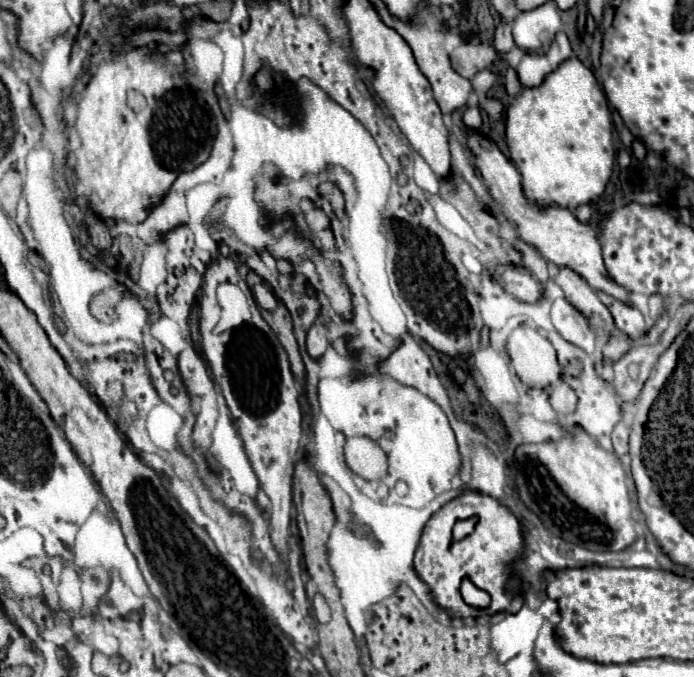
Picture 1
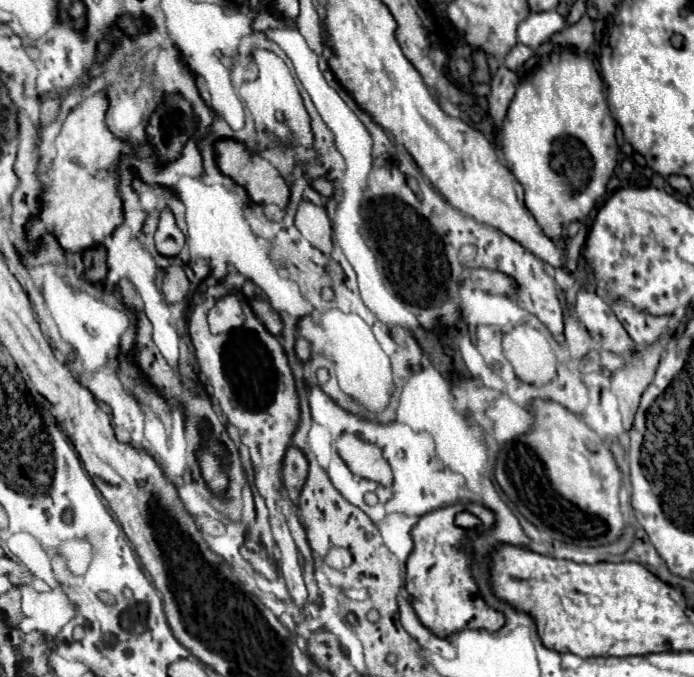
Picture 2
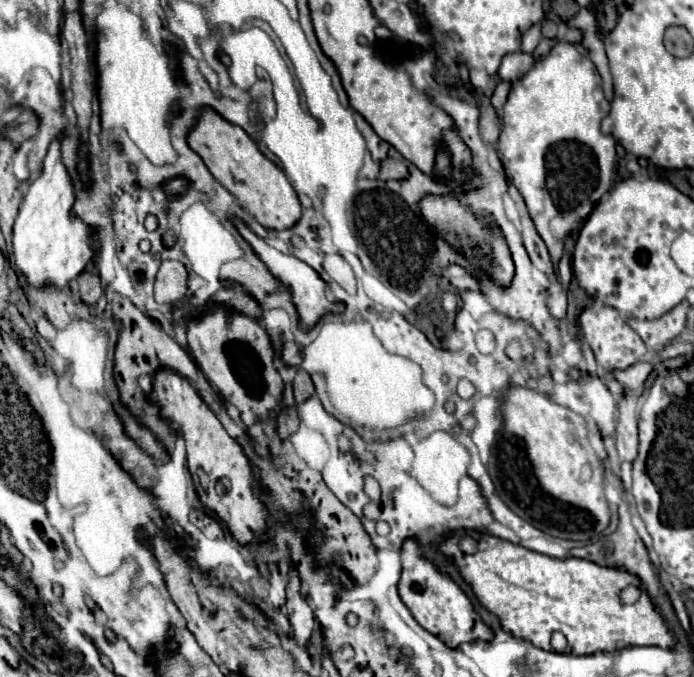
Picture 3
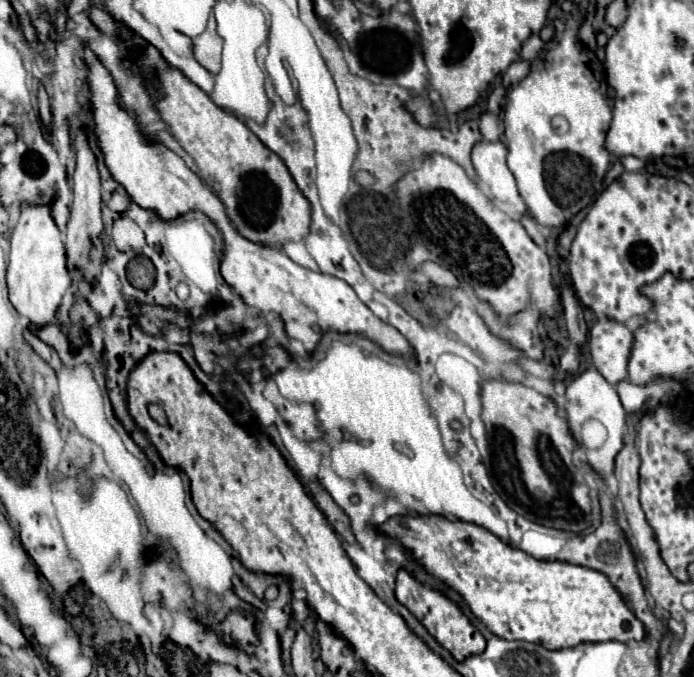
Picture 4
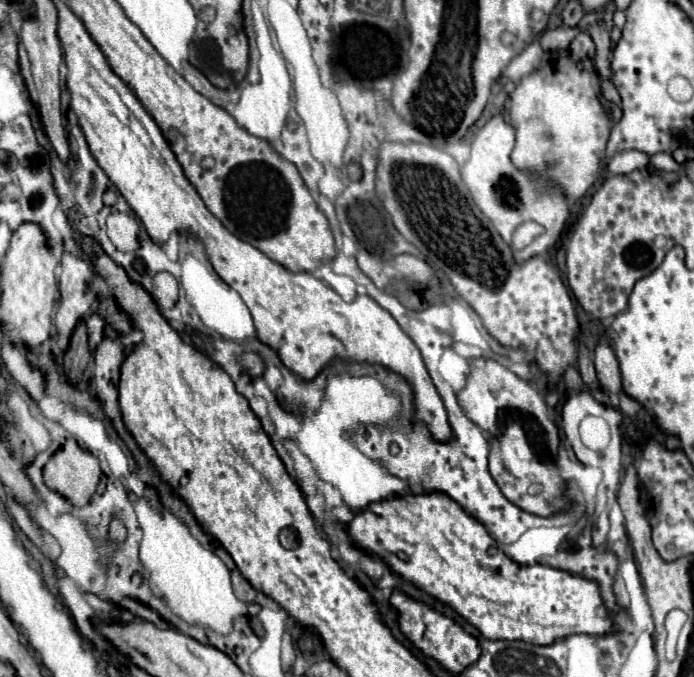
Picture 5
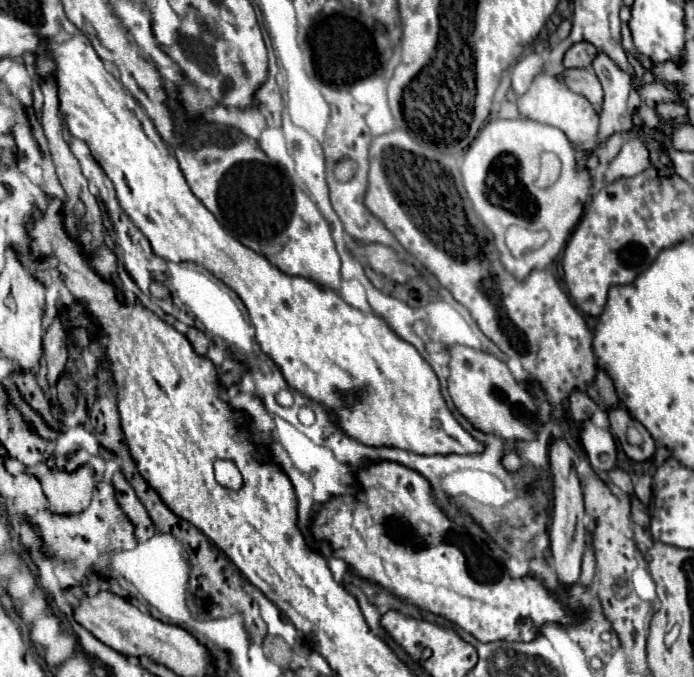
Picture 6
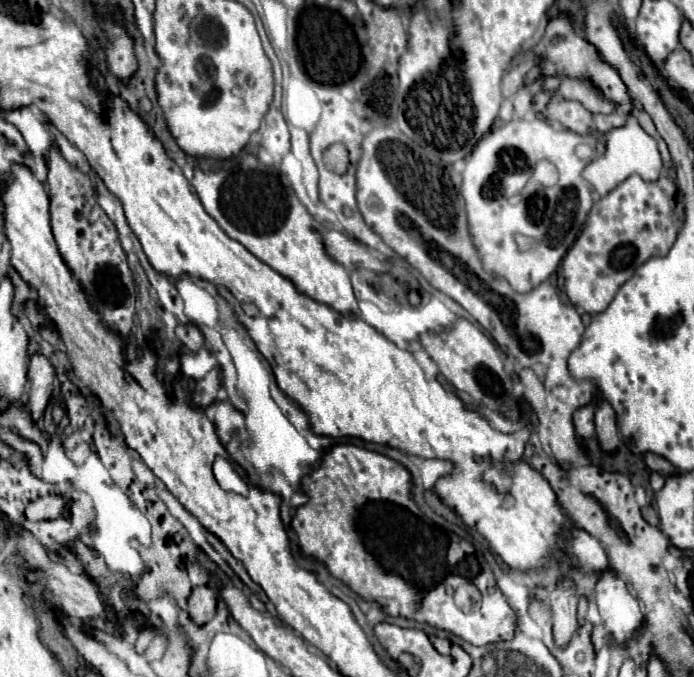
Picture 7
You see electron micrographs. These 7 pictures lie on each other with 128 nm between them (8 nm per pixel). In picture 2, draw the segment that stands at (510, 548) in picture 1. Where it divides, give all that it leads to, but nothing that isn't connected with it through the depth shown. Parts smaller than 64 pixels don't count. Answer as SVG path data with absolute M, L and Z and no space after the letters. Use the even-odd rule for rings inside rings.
M468 502L468 504L452 504L438 508L420 518L418 526L412 530L414 550L406 562L406 590L416 598L412 608L418 614L420 622L430 628L438 636L448 636L450 632L460 632L466 628L484 628L490 632L500 630L506 624L504 614L490 608L484 598L478 594L478 582L472 574L472 556L464 550L464 540L474 538L480 532L492 530L496 524L496 516L490 508ZM462 510L476 514L482 522L480 528L470 532L454 526L454 516Z

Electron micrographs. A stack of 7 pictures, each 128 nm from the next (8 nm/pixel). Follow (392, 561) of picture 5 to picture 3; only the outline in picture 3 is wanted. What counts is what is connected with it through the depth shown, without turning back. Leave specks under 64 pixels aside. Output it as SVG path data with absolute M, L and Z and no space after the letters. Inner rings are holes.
M452 534L442 542L442 552L454 558L460 574L472 586L478 600L482 604L490 600L486 608L500 618L502 628L510 634L526 638L542 650L552 650L552 634L562 632L568 640L566 654L614 652L630 646L676 646L676 636L668 630L664 616L656 604L652 604L648 592L644 592L644 584L640 584L638 576L580 558L558 560L544 556L492 534L478 534L478 552L464 554L458 548L458 536L460 534ZM630 584L636 584L642 596L634 604L622 604L620 592Z

